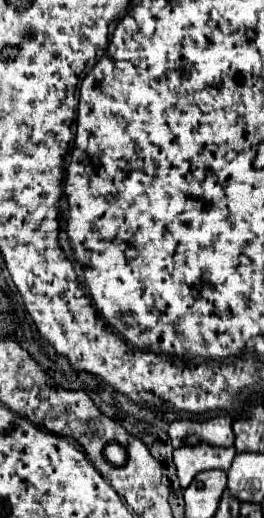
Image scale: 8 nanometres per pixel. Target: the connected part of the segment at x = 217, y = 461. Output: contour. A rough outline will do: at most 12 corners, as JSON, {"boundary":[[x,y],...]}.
{"boundary":[[232,448],[174,450],[182,488],[204,470],[228,470]]}

